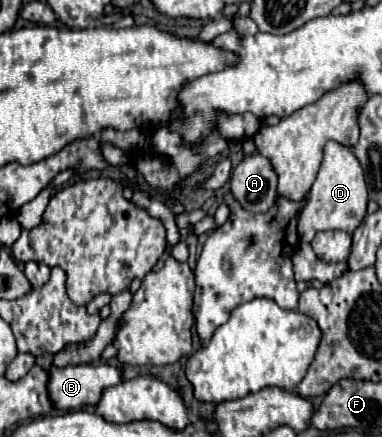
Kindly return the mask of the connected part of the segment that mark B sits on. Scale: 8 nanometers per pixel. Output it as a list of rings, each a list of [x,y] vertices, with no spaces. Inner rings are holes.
[[[82,363],[52,367],[48,393],[52,403],[62,411],[96,405],[106,387],[122,381],[122,371],[108,363]]]

